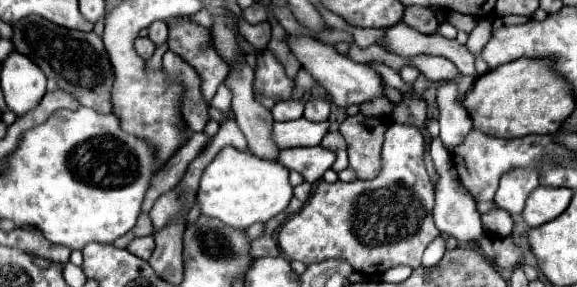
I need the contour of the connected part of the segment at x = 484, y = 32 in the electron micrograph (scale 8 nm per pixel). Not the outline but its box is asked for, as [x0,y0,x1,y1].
[468,19,492,55]

